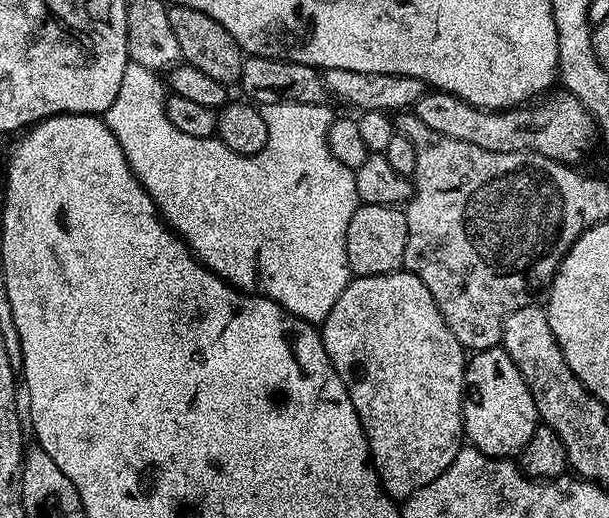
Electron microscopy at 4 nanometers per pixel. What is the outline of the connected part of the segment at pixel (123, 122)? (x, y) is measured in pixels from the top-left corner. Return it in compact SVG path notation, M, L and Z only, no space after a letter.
M130 64L123 72L123 84L119 84L119 96L115 96L115 104L111 104L111 108L103 117L107 128L111 128L115 140L119 140L119 144L123 148L123 156L127 160L131 172L141 181L145 191L153 197L153 203L156 204L161 217L165 219L166 226L184 240L186 246L192 250L193 255L207 269L224 278L229 285L236 286L244 293L264 296L271 299L272 302L278 302L287 312L299 316L305 322L314 324L324 322L326 316L331 312L331 308L335 308L335 300L339 300L343 288L347 288L347 284L351 280L351 271L347 260L347 224L351 224L351 216L355 216L359 205L353 173L341 167L338 162L334 162L330 155L331 148L329 146L325 151L328 154L326 158L321 158L321 156L307 158L307 150L311 144L309 120L303 118L293 108L293 102L280 102L260 107L263 120L267 123L267 144L257 154L237 154L231 148L227 148L227 144L223 144L216 136L212 138L187 136L187 132L179 132L179 128L175 128L175 124L171 124L171 120L167 120L165 115L167 86L162 79L160 82L157 78L160 77L154 71Z

